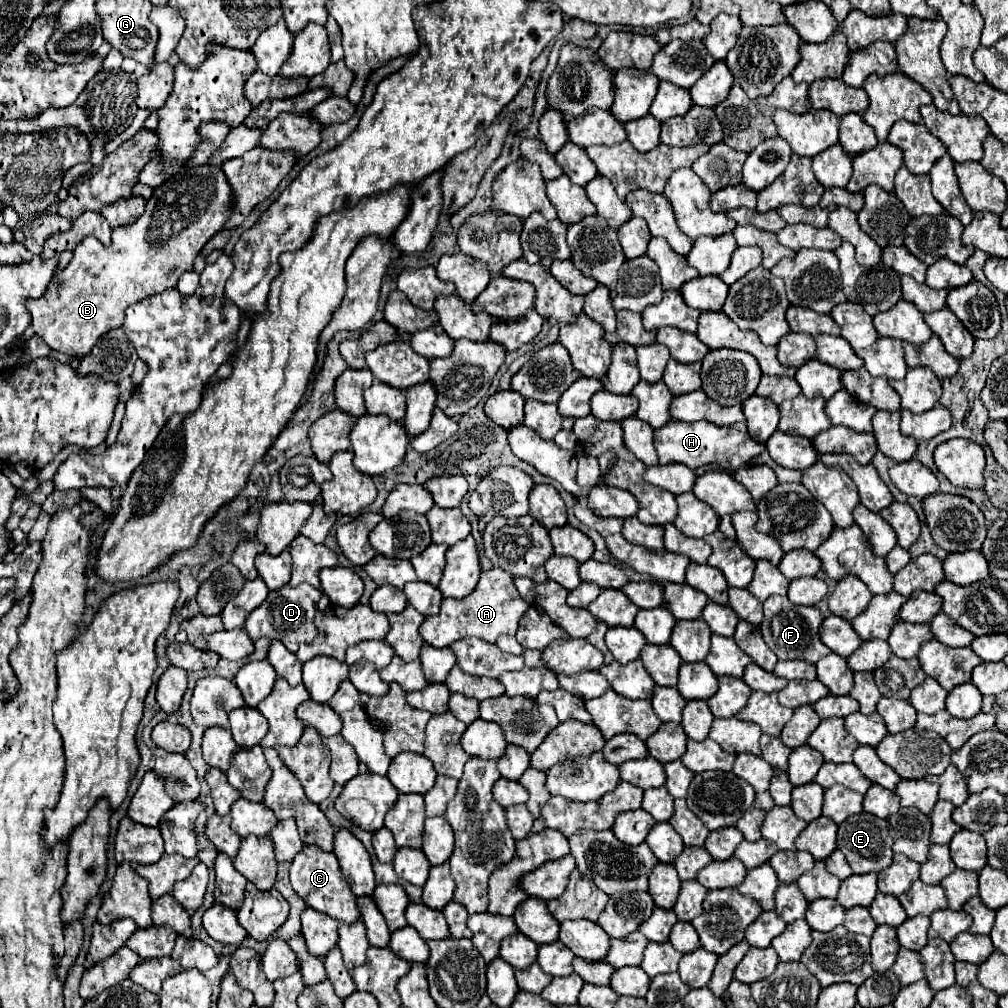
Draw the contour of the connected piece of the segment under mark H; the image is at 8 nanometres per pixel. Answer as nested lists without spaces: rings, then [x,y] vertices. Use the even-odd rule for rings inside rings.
[[[671,420],[669,424],[655,430],[655,450],[659,454],[659,464],[669,462],[681,462],[689,466],[691,470],[699,466],[711,466],[717,464],[723,470],[737,470],[757,458],[765,452],[765,444],[753,442],[753,438],[747,432],[745,422],[735,422],[729,426],[715,426],[711,422],[699,420],[699,422],[679,422]]]

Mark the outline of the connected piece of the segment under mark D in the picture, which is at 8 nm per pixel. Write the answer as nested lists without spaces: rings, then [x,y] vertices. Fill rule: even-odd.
[[[301,584],[297,588],[293,586],[283,586],[279,590],[269,592],[269,596],[265,598],[265,602],[255,608],[247,620],[245,620],[245,630],[249,634],[251,640],[257,640],[261,636],[271,638],[271,640],[281,640],[287,650],[297,652],[299,644],[311,644],[317,628],[315,628],[315,612],[317,612],[317,602],[321,598],[321,590],[309,586],[309,584]]]

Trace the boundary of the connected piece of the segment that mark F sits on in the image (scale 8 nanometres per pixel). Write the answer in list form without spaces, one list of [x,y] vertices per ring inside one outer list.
[[[769,596],[763,604],[763,612],[765,612],[765,618],[759,628],[761,628],[765,644],[777,654],[777,658],[781,660],[801,658],[815,664],[823,656],[831,654],[831,650],[819,640],[819,626],[823,622],[819,608],[791,604],[787,596]]]

